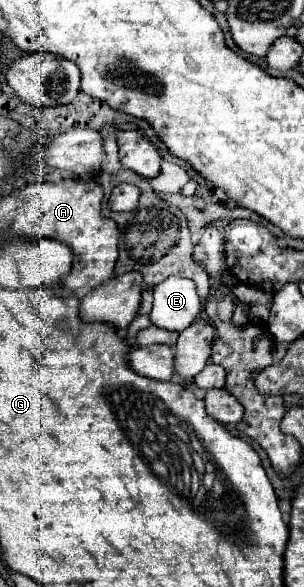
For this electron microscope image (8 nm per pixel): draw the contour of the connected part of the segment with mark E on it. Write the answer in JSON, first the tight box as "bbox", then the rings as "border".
{"bbox":[151,276,203,330],"border":[[[171,276],[153,288],[153,296],[151,322],[165,330],[185,330],[203,310],[195,282],[189,278]]]}

